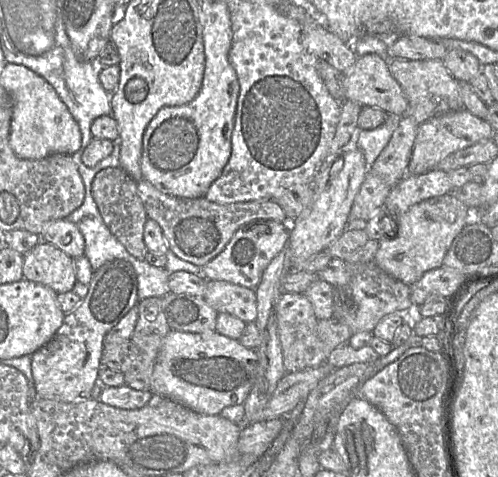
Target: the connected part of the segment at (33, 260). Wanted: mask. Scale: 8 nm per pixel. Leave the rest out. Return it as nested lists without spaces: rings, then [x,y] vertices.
[[[42,240],[22,256],[23,278],[47,286],[57,294],[72,291],[77,282],[74,258]]]

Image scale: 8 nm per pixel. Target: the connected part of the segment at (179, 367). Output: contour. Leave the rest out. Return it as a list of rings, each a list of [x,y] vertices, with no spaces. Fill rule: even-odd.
[[[171,330],[164,338],[150,380],[150,392],[172,399],[201,414],[219,415],[229,406],[243,405],[257,377],[258,355],[237,340],[217,331],[202,333]]]

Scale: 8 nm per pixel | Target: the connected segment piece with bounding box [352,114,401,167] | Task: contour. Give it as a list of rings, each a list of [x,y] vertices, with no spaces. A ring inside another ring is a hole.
[[[389,114],[387,120],[372,130],[358,130],[353,146],[364,155],[366,165],[371,167],[390,141],[393,132],[399,125],[401,117]]]

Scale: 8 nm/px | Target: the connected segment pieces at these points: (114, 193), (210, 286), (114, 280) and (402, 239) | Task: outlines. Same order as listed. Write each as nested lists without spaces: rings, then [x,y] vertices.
[[[108,167],[94,177],[92,196],[110,232],[132,256],[138,260],[146,260],[148,249],[144,243],[143,233],[148,216],[137,192],[137,182],[121,167]]]
[[[206,280],[204,301],[217,313],[228,313],[244,323],[257,317],[257,298],[252,289],[223,280]]]
[[[114,259],[93,271],[86,297],[73,311],[65,314],[52,339],[31,355],[37,396],[67,403],[92,399],[105,336],[138,302],[137,276],[131,263]]]
[[[453,193],[432,197],[396,216],[397,234],[379,241],[376,264],[387,274],[407,285],[417,282],[425,272],[439,268],[455,237],[475,216],[473,210]]]

